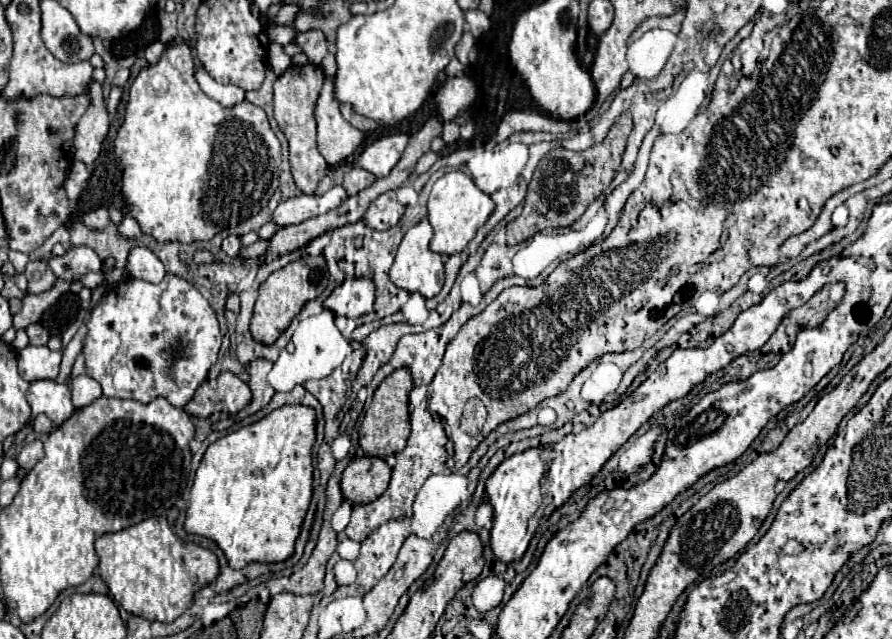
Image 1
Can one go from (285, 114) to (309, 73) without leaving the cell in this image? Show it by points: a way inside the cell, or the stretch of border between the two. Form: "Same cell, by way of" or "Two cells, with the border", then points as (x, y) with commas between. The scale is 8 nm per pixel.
Same cell, by way of (312, 98)

